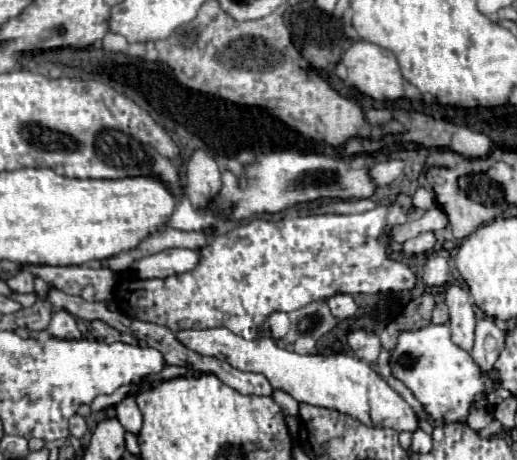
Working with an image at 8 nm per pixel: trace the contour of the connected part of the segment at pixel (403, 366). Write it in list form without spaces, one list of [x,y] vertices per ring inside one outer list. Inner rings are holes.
[[[427,325],[419,331],[401,333],[397,347],[391,351],[393,377],[401,379],[415,399],[435,421],[465,423],[473,407],[487,407],[483,371],[473,357],[451,341],[449,325]]]

